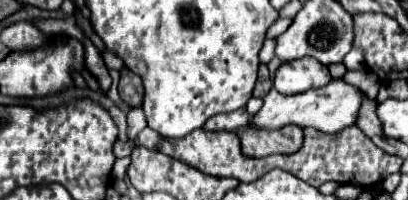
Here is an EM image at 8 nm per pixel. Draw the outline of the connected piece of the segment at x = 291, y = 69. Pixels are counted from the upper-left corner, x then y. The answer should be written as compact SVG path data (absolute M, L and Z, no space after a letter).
M295 59L283 63L275 73L275 89L283 95L297 95L309 89L325 87L333 77L329 75L327 65L319 63L317 59Z

